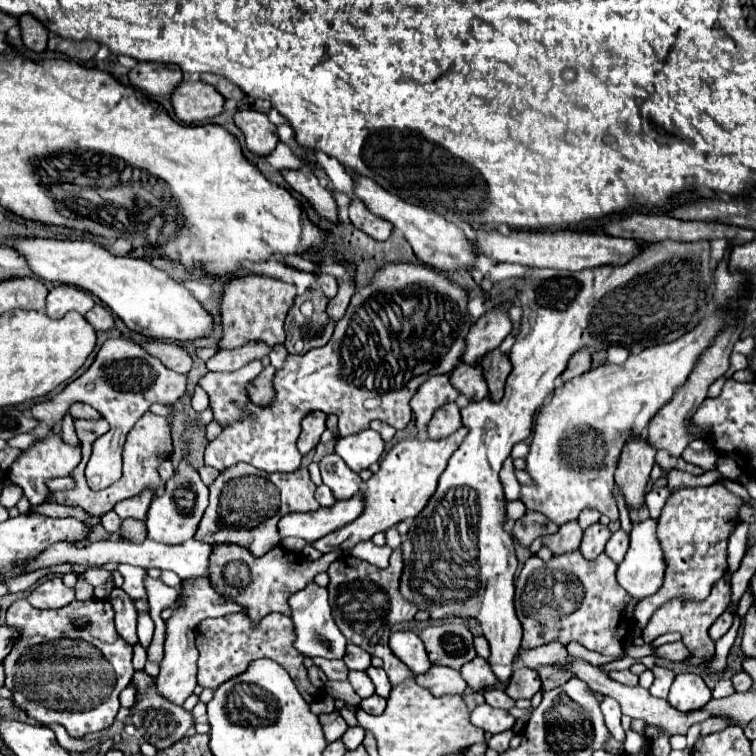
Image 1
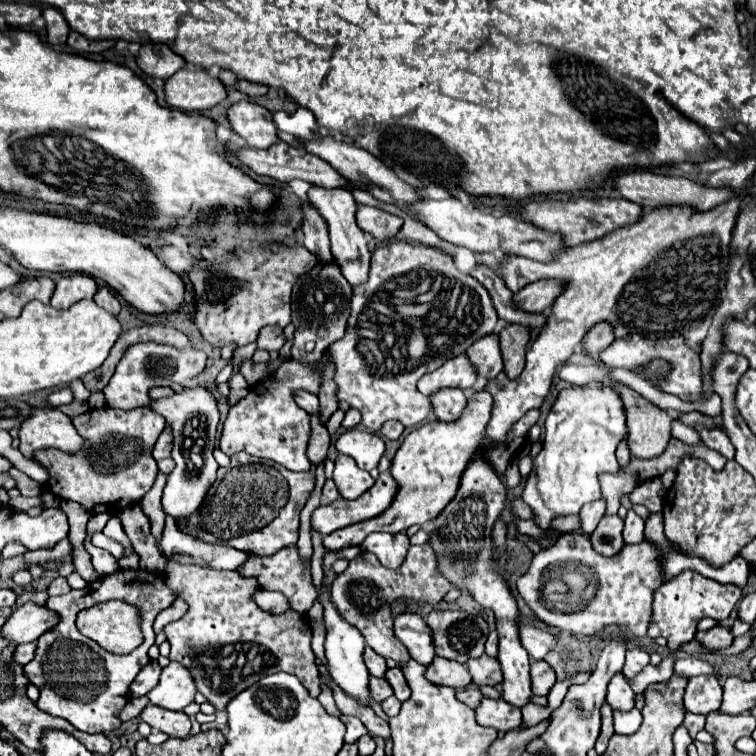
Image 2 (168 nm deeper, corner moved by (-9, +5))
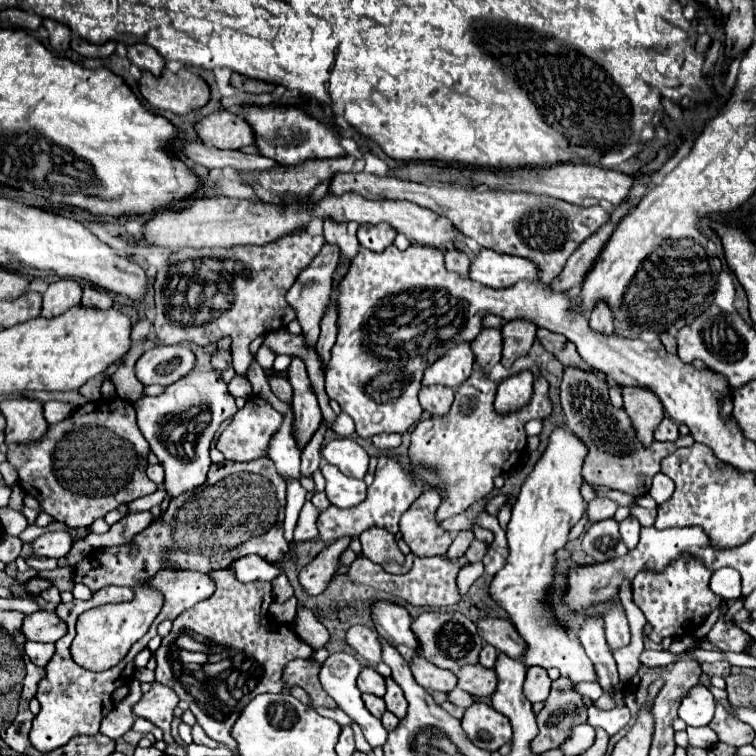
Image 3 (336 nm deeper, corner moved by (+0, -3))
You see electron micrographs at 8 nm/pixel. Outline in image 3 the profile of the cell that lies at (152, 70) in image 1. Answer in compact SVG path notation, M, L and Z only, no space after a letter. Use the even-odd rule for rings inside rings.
M143 42L127 46L127 56L137 68L149 70L153 76L159 76L161 70L165 68L165 60L159 56L159 52L155 52L155 48Z

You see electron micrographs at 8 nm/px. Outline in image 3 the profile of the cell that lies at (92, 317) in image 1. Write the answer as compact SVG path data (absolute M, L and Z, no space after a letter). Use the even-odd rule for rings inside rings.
M85 286L83 288L83 300L81 300L81 304L83 306L93 306L93 308L107 310L107 308L111 308L113 298L105 290L101 290L97 286Z

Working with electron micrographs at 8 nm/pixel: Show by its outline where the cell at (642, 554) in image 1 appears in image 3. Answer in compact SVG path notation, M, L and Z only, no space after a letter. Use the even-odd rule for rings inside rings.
M719 568L711 577L711 590L723 600L741 596L741 574L733 568Z

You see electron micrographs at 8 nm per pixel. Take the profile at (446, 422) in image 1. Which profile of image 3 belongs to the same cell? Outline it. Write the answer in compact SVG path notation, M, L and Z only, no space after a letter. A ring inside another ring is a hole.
M425 386L419 392L419 402L423 410L427 410L433 416L443 416L453 404L453 390L447 386Z

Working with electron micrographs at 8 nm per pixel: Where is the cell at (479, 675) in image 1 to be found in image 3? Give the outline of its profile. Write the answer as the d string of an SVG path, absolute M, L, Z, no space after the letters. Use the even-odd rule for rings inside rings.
M481 664L459 668L457 680L459 680L457 688L469 692L471 696L479 696L479 698L491 696L495 692L495 688L497 688L497 674L495 674L495 670L483 668Z

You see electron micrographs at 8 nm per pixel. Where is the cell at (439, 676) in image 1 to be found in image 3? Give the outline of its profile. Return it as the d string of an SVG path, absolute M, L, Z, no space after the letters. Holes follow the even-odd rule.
M415 654L409 662L411 672L419 686L425 690L439 690L439 692L451 692L457 686L457 678L449 670L441 670L435 664L427 662L421 654Z

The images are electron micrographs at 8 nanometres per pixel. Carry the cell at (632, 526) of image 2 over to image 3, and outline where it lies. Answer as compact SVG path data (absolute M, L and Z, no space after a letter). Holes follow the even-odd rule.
M629 516L621 522L621 538L627 544L627 548L635 548L639 542L639 532L641 532L641 524L635 516Z

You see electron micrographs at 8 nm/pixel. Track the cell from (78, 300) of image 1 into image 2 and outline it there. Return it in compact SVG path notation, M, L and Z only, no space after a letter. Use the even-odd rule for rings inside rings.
M84 274L62 276L56 284L56 292L50 304L56 310L66 310L84 298L94 298L96 292L98 292L98 284L90 276L84 276Z

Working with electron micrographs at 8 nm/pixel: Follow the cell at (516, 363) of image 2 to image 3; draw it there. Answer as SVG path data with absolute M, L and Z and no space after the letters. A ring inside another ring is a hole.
M517 318L517 320L511 320L511 322L503 324L501 332L503 332L503 358L501 358L501 364L505 368L511 368L511 364L519 356L525 356L531 350L535 334L537 334L537 324Z

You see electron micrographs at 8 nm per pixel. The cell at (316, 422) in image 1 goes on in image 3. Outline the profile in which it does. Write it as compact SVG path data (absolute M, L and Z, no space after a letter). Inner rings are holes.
M273 368L265 370L265 374L267 374L267 380L269 380L269 386L271 386L273 394L275 394L277 398L281 398L283 402L291 402L291 392L293 392L293 388L291 388L289 380L287 380L285 376L277 376L277 372L275 372Z

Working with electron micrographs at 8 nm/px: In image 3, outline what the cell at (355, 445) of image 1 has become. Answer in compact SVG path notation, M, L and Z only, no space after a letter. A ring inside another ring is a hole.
M351 438L331 440L321 448L321 456L325 462L337 466L345 476L363 478L369 466L367 452Z

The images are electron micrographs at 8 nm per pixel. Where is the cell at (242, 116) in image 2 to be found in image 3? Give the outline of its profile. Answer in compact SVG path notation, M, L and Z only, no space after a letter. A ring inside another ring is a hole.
M227 110L211 112L209 116L195 122L195 132L203 144L211 144L215 148L243 148L255 142L251 126L237 114Z

